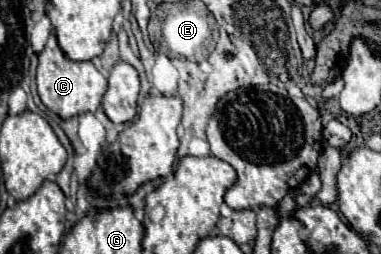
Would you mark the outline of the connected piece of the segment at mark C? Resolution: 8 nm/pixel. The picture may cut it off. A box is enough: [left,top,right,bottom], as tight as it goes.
[36,34,108,120]

